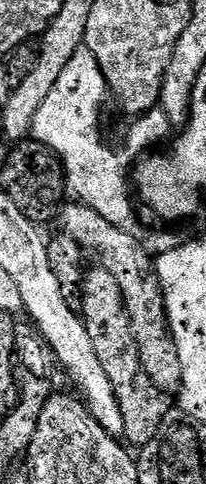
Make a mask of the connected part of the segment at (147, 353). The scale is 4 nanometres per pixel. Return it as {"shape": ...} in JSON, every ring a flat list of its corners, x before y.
{"shape":[[68,202,61,207,58,213,59,224,59,231,63,235,74,238,74,242,78,242,89,253,97,252,104,259,101,260,103,267,110,269,114,278,118,278,118,287,122,289,126,310,134,326,134,338,140,347,142,370,150,374,150,382,154,382,154,386,163,392,179,393,182,386,182,362,178,358,178,346,174,346,168,325,164,291,156,273,153,253,148,251,141,237,139,240,139,235,114,226,114,222,106,222,98,210,87,208,79,202]]}

